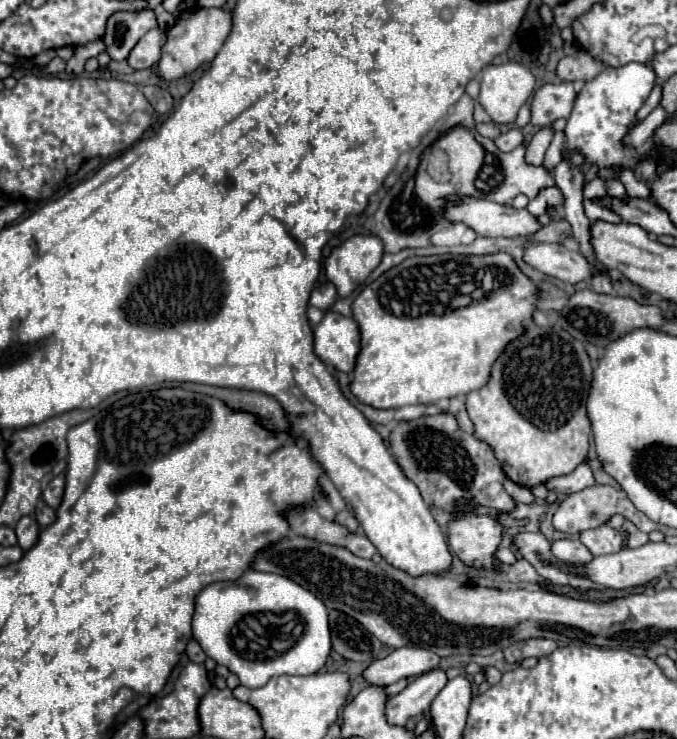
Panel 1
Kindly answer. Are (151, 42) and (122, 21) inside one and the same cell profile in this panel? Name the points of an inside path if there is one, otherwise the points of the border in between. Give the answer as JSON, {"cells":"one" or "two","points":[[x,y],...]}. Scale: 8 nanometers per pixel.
{"cells":"two","points":[[126,60],[135,44],[147,32],[157,28]]}

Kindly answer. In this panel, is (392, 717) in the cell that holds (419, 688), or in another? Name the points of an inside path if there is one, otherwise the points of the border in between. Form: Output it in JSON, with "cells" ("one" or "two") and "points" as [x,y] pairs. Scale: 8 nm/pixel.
{"cells":"one","points":[[405,701],[396,719]]}

